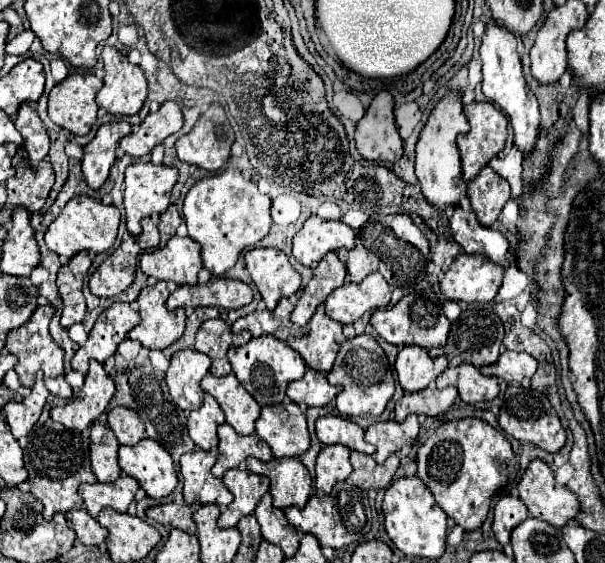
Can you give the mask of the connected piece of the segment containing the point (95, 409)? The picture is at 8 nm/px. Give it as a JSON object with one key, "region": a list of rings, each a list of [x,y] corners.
{"region":[[[90,361],[90,371],[86,375],[84,387],[80,389],[80,395],[62,407],[52,407],[50,417],[68,429],[82,431],[90,427],[100,417],[100,413],[106,411],[114,391],[114,381],[108,377],[104,367],[98,361]]]}

